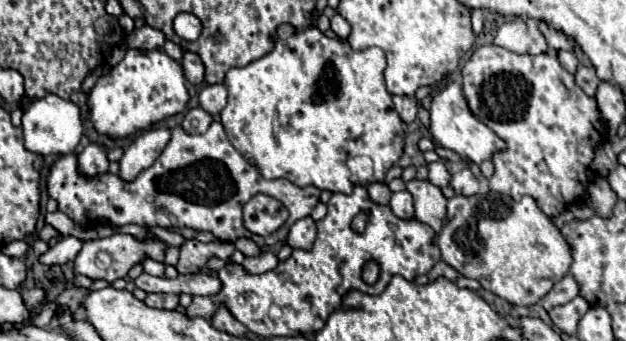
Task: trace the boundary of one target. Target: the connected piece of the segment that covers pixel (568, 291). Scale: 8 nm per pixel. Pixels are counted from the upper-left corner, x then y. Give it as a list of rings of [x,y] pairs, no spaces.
[[[568,274],[568,276],[564,276],[564,280],[554,284],[554,288],[552,288],[552,292],[548,292],[548,296],[544,296],[542,306],[546,310],[550,310],[554,306],[560,306],[560,304],[574,300],[578,294],[580,294],[580,284],[574,280],[574,276]]]

